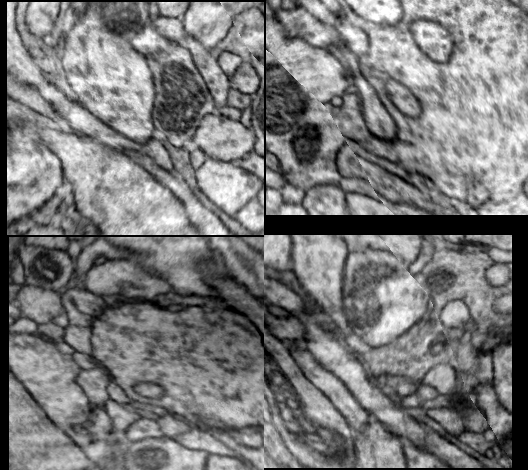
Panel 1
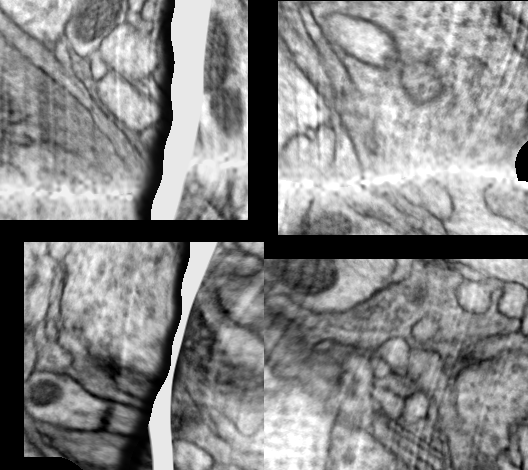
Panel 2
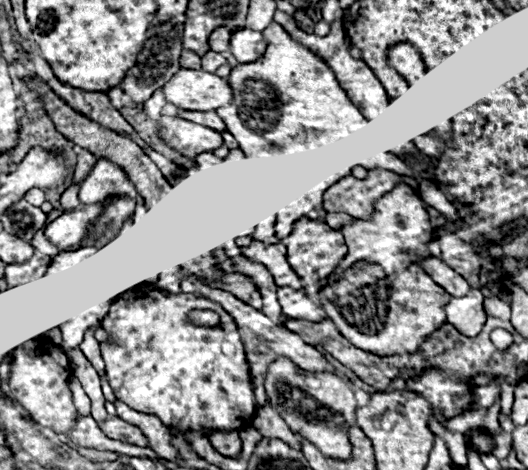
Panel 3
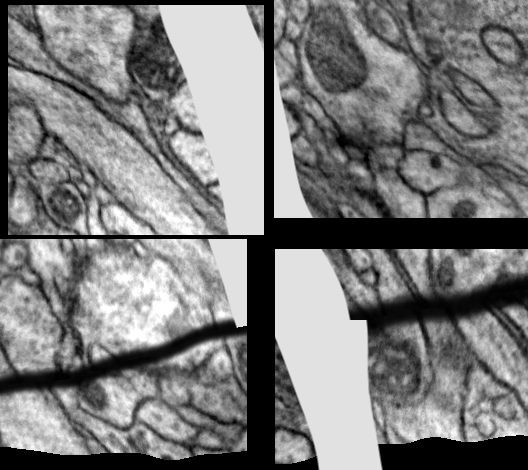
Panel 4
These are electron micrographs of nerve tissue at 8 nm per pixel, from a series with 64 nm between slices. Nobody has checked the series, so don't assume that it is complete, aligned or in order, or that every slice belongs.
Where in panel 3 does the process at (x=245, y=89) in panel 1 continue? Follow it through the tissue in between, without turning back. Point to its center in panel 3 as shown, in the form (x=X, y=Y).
(x=248, y=46)

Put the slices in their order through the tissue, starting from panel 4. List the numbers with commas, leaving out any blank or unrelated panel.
4, 1, 2, 3

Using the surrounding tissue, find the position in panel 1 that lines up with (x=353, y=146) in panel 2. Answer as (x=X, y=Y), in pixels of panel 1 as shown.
(x=385, y=108)

